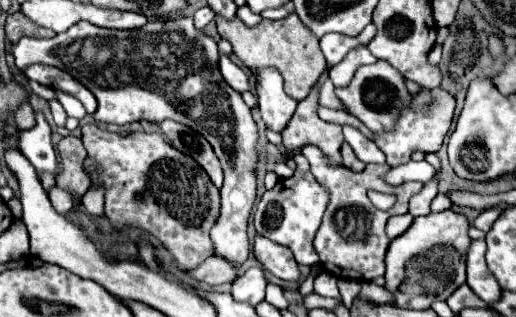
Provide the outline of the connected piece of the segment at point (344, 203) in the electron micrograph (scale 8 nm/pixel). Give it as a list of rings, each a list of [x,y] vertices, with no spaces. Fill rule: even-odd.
[[[307,146],[303,148],[303,156],[311,164],[311,174],[319,184],[329,192],[329,204],[323,216],[323,222],[317,230],[317,254],[321,268],[331,272],[337,278],[357,278],[357,280],[373,280],[385,274],[385,252],[389,248],[389,238],[385,234],[385,224],[391,216],[407,214],[409,198],[417,194],[423,184],[421,182],[405,182],[401,186],[389,186],[383,182],[387,164],[367,164],[363,172],[351,172],[345,166],[331,166],[319,152],[319,148]],[[369,190],[393,194],[397,200],[393,208],[379,210],[367,198]]]

